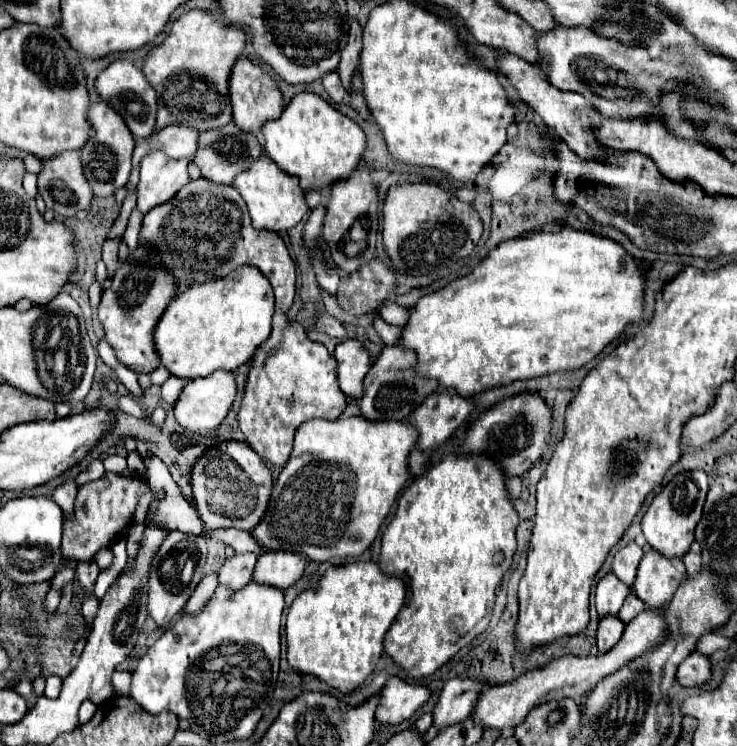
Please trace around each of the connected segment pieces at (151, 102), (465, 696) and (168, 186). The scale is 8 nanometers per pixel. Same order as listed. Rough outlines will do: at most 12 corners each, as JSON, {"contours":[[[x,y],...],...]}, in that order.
{"contours":[[[128,58],[98,74],[98,98],[136,138],[156,126],[156,92]],[[448,680],[432,724],[442,730],[474,710],[480,684]],[[150,152],[140,162],[146,214],[190,182],[188,160]]]}

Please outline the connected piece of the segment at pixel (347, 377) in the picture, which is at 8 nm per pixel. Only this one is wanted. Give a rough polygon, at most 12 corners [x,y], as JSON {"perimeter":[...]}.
{"perimeter":[[358,340],[336,346],[340,390],[362,396],[362,380],[372,366]]}

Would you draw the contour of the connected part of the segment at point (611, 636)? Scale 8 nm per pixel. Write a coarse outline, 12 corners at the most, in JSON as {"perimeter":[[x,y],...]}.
{"perimeter":[[604,616],[596,634],[598,650],[608,652],[624,634],[618,616]]}

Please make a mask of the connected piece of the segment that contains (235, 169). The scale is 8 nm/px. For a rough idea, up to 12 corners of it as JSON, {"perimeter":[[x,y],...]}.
{"perimeter":[[226,124],[198,136],[202,178],[232,184],[260,154],[254,134]]}

